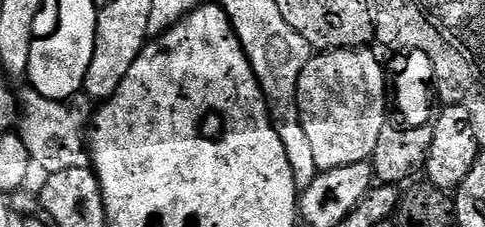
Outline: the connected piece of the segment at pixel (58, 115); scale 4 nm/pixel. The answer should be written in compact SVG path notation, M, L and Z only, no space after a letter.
M32 89L26 90L25 108L21 111L21 128L19 134L24 140L30 155L69 155L68 166L88 167L91 155L87 150L87 132L91 127L90 100L77 97L72 101L48 99Z

